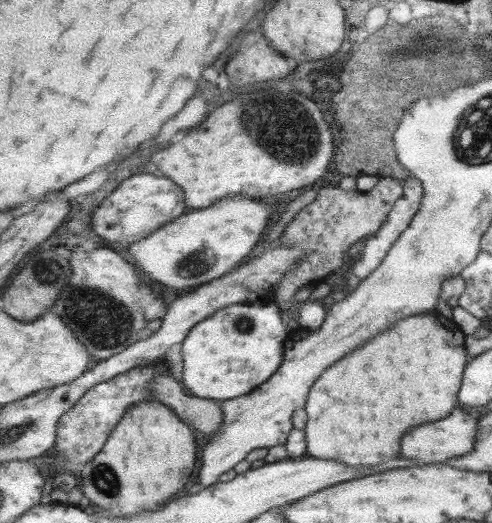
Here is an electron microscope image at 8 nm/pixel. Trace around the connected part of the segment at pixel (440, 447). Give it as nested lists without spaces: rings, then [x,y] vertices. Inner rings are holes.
[[[464,407],[453,408],[443,419],[429,421],[412,427],[400,439],[400,455],[407,459],[415,459],[422,464],[444,463],[446,459],[467,455],[473,449],[476,430],[476,419],[467,414]]]

